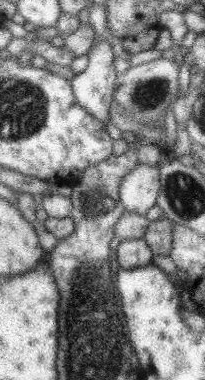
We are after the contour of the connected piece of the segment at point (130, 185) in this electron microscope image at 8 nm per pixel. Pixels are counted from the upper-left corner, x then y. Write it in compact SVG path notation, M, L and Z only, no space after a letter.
M139 163L122 180L119 194L120 203L126 212L145 215L157 203L160 191L160 170L157 165Z

